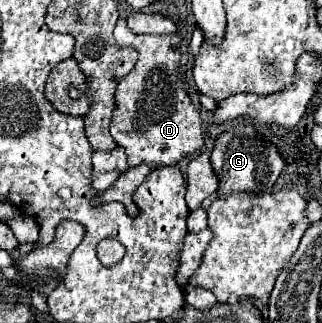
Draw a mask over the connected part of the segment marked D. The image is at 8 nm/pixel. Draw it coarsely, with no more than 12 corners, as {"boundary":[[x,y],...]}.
{"boundary":[[136,35],[110,135],[130,167],[204,145],[178,73],[178,35]]}

